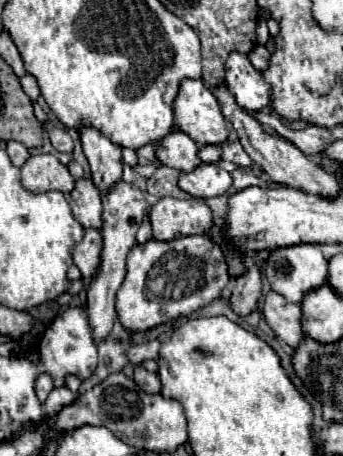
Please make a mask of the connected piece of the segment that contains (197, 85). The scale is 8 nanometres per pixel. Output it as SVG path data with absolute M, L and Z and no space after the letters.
M185 80L173 104L175 124L199 146L223 144L229 136L221 106L203 80Z

